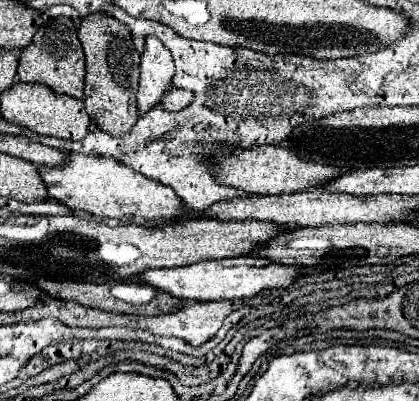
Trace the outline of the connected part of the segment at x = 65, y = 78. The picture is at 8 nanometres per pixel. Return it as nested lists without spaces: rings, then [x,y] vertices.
[[[50,18],[38,28],[30,46],[20,54],[18,78],[26,84],[46,84],[56,94],[66,94],[72,98],[84,96],[84,50],[70,18]]]

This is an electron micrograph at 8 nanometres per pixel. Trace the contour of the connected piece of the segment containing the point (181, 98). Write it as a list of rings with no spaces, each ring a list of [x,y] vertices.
[[[170,88],[162,98],[162,106],[168,110],[184,110],[192,104],[192,100],[194,100],[194,94],[190,90]]]

